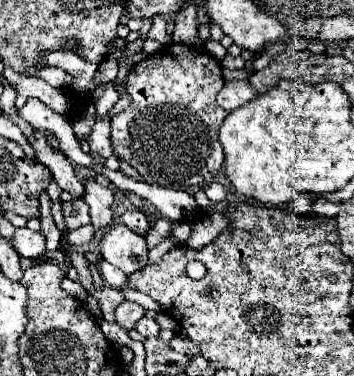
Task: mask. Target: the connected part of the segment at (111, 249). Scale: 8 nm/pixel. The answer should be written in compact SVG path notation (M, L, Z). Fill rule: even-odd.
M124 224L108 228L98 240L100 254L126 274L132 274L148 264L148 250L144 236L128 230Z

